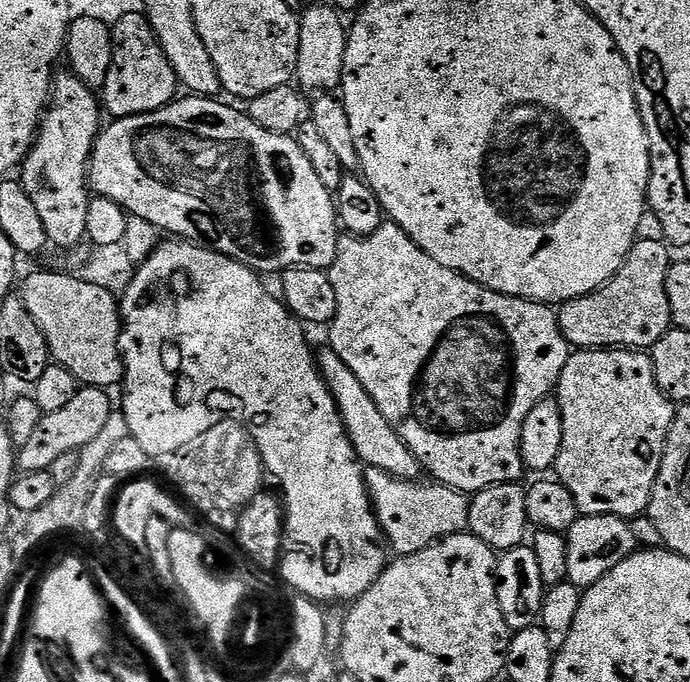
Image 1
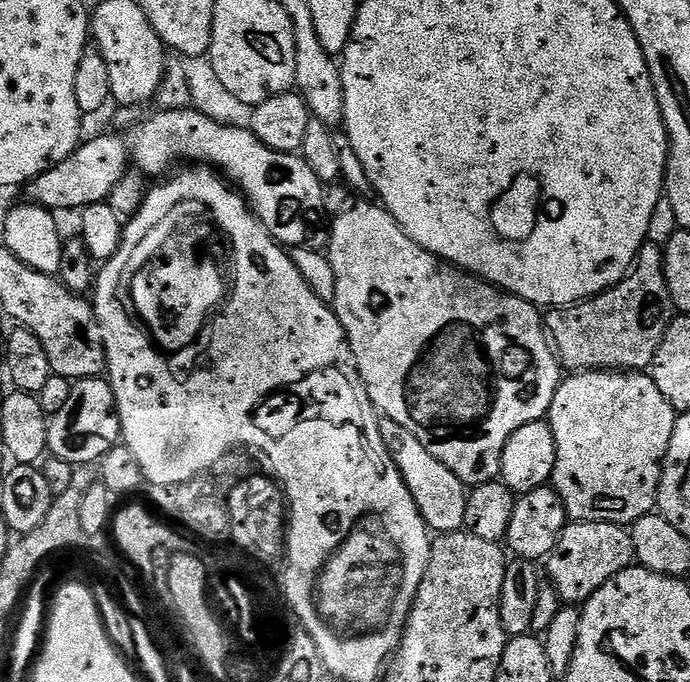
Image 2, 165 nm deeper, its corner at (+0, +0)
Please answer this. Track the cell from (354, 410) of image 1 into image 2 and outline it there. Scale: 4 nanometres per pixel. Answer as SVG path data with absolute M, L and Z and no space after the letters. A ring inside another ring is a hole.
M387 418L381 419L379 426L382 442L394 466L402 474L406 490L410 490L429 529L436 534L461 531L464 528L468 501L465 484L450 470L446 470L446 466L442 466L442 462L438 462L438 458L434 458L434 454L430 454L430 450L426 450L426 446L422 446L418 438L414 438L414 434L410 434L410 430L402 430L402 426Z

